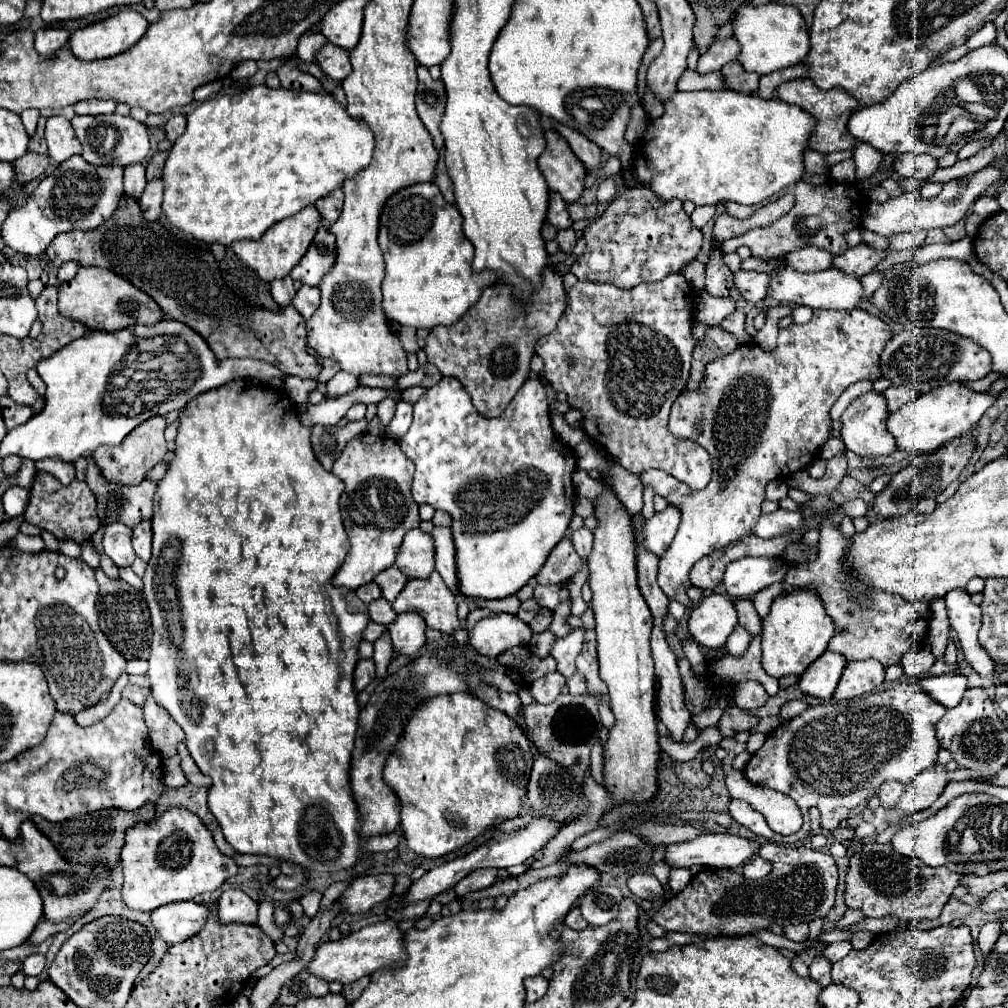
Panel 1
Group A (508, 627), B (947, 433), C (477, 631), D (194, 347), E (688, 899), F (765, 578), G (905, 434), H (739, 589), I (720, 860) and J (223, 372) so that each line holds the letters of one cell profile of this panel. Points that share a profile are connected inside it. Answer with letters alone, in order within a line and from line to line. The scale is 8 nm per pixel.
A C
B G
D J
E
F H
I

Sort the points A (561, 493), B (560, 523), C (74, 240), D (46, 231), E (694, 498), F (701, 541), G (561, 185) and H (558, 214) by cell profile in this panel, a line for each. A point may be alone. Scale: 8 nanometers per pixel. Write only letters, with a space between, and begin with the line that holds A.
A B
C
D
E F
G
H

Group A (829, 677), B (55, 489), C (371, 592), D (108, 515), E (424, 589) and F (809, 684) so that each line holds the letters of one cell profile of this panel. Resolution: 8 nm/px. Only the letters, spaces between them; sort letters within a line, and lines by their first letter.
A F
B
C
D
E

